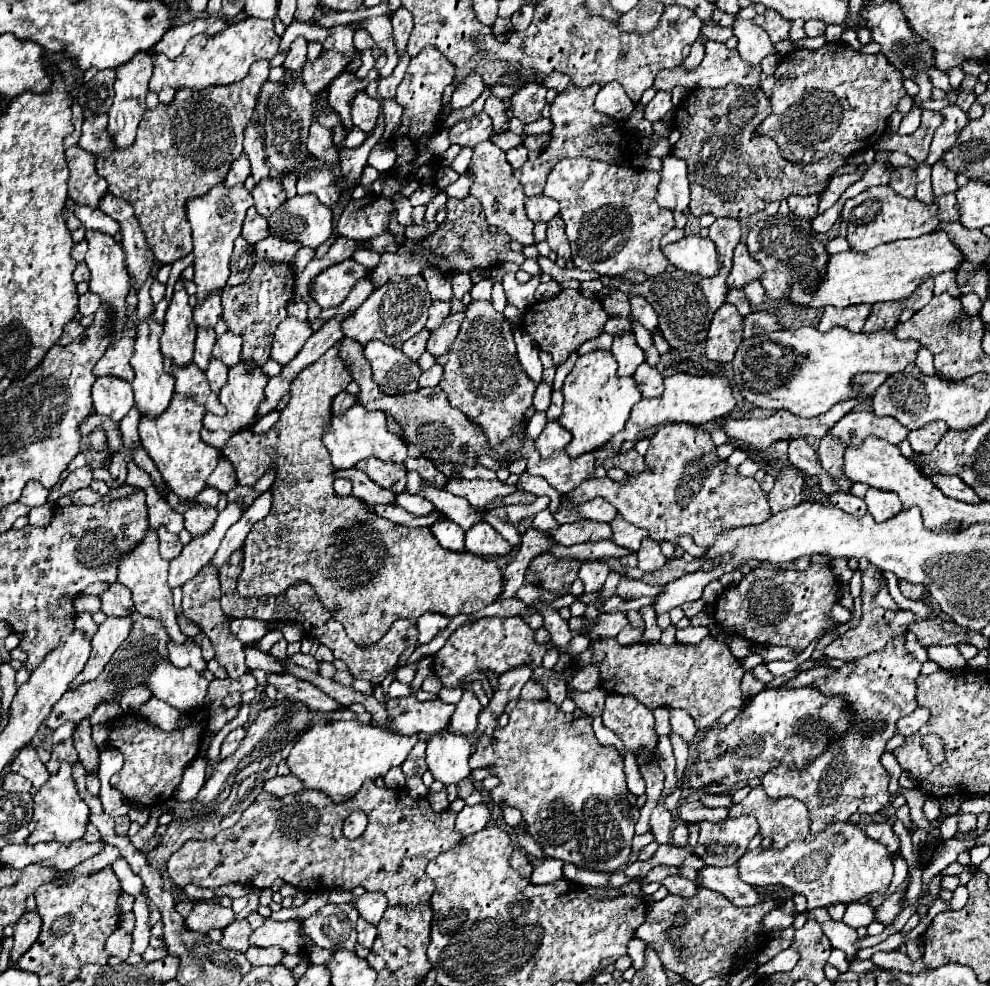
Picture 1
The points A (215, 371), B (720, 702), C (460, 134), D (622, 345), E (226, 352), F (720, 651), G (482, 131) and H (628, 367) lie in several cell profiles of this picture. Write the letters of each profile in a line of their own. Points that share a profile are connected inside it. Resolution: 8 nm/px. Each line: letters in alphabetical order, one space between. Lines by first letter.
A
B F
C G
D H
E

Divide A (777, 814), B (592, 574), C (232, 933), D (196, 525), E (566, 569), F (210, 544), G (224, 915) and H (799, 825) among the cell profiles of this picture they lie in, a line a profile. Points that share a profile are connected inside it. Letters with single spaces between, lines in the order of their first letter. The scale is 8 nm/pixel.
A H
B
C
D
E
F
G

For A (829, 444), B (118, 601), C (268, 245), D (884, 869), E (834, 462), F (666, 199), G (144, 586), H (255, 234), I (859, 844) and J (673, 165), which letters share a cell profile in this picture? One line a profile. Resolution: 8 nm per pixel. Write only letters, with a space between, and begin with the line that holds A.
A E
B
C
D I
F J
G
H

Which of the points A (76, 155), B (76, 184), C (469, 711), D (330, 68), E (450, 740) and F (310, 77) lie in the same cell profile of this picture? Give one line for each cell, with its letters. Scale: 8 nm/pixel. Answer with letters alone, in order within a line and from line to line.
A B
C
D F
E

